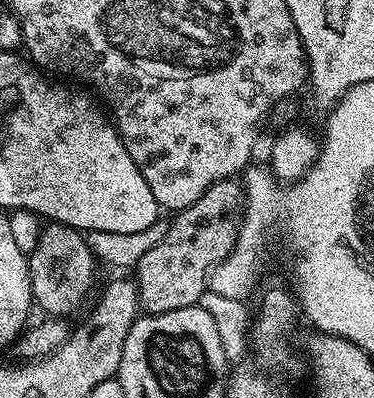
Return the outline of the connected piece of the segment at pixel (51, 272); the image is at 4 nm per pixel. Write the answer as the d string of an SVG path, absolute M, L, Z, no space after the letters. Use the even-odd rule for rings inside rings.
M48 222L41 233L41 241L37 241L37 249L29 253L29 266L31 268L31 297L34 302L41 304L48 316L70 316L74 307L83 303L83 298L91 291L95 283L95 267L97 260L95 252L89 249L86 238L78 230L67 227L65 224Z

